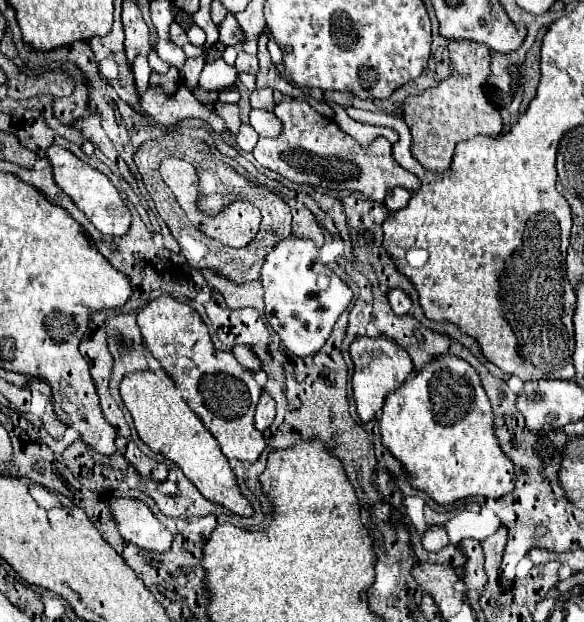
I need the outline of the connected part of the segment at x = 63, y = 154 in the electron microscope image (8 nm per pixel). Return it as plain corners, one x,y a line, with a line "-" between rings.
51,146
47,150
47,158
53,166
53,174
55,174
55,182
59,184
59,188
71,196
71,200
87,214
87,218
95,224
95,228
103,234
109,236
123,236
129,226
131,226
131,212
125,206
121,194
117,192
117,188
111,184
111,180
101,174
99,170
91,168
87,162
79,160
71,150
61,148
61,146

